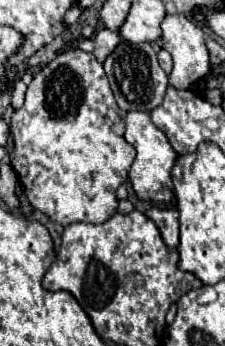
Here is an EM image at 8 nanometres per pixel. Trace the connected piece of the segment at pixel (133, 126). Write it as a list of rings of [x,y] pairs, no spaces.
[[[128,112],[124,138],[128,144],[132,144],[136,148],[136,158],[130,168],[130,182],[132,182],[134,192],[144,200],[172,202],[174,200],[174,186],[170,180],[170,170],[172,170],[178,154],[170,146],[166,134],[158,126],[152,124],[148,112]]]

